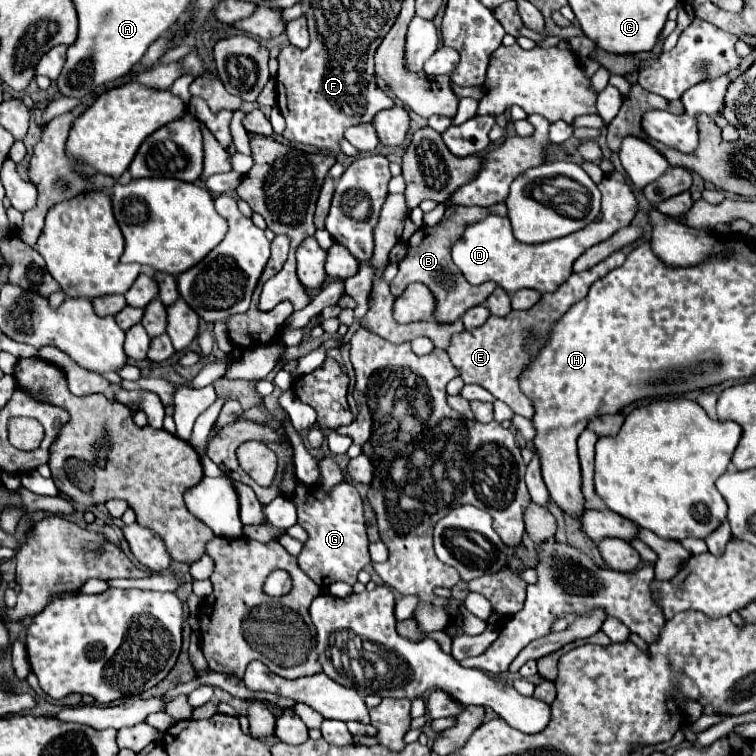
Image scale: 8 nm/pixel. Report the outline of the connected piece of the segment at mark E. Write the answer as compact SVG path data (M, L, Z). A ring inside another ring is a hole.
M616 250L614 254L610 254L606 260L602 260L594 268L580 272L580 274L572 274L556 292L542 294L538 304L534 304L532 308L512 310L508 316L490 316L482 326L454 334L450 338L450 346L446 352L452 360L452 364L458 368L462 380L466 384L480 384L494 398L508 404L514 414L530 418L534 414L534 408L532 408L530 400L518 388L518 376L520 376L522 368L530 362L530 358L538 352L538 348L542 348L546 344L546 338L550 334L554 320L560 320L562 314L572 304L582 300L594 280L602 278L606 272L610 272L612 268L618 268L622 264L624 264L624 252Z

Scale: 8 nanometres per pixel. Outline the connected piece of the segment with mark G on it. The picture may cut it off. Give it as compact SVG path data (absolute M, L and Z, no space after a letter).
M286 464L284 478L280 482L282 494L296 504L298 524L308 532L308 540L298 554L298 566L322 588L326 590L332 582L342 580L348 584L356 584L358 572L370 564L368 554L368 538L364 526L364 508L362 498L356 492L354 484L342 482L332 486L330 492L322 492L322 488L306 486L298 480L294 472L294 464Z

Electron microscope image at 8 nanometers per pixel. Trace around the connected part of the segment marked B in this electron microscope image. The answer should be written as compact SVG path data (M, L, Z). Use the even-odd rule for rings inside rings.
M462 206L462 208L446 208L446 214L444 218L434 226L434 228L420 228L412 234L412 238L408 240L408 252L404 256L404 260L398 262L398 274L396 278L392 280L390 284L390 292L392 294L402 294L404 288L412 282L422 282L426 284L432 294L436 296L438 300L438 320L442 322L450 322L450 320L456 320L460 318L468 308L476 306L476 304L482 304L490 294L492 290L496 288L496 284L480 284L480 286L472 286L464 276L462 272L458 272L456 264L452 262L450 258L450 250L454 246L454 242L458 238L462 238L464 230L470 226L470 224L476 224L478 220L484 220L486 216L490 214L488 208L480 208L480 206Z

